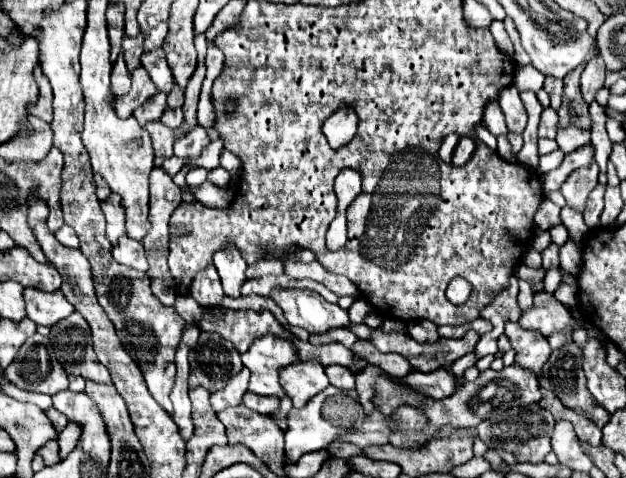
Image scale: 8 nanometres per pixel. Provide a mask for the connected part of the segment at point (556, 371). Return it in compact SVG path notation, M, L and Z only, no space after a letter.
M568 342L566 346L558 348L552 352L550 360L542 366L542 374L540 374L540 386L546 388L546 390L552 390L560 402L568 408L572 408L574 412L582 412L586 414L598 428L602 428L608 420L610 420L610 414L604 410L604 408L598 408L596 400L592 398L592 394L588 392L586 388L586 374L582 370L582 350L574 344L574 342Z

